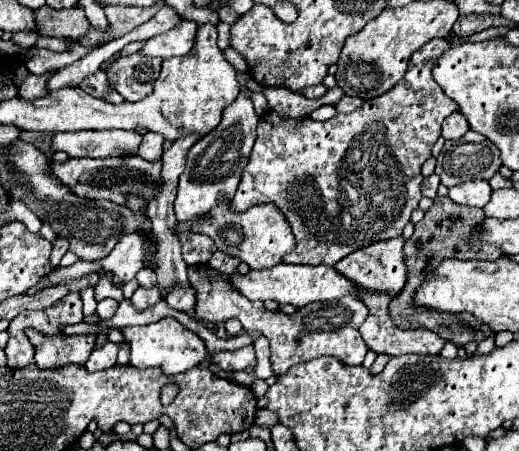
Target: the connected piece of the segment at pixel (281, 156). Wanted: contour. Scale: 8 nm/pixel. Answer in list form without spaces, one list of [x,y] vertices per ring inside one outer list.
[[[435,39],[423,45],[411,61],[409,69],[391,91],[365,101],[359,109],[347,115],[335,115],[329,121],[313,121],[309,117],[287,119],[277,113],[265,113],[257,125],[257,141],[249,155],[249,163],[241,175],[241,183],[233,197],[233,209],[245,211],[255,203],[275,203],[287,217],[295,235],[295,251],[287,253],[283,263],[297,265],[335,265],[349,253],[367,247],[375,241],[399,237],[411,221],[411,211],[421,199],[421,165],[431,157],[431,147],[439,139],[441,121],[457,111],[457,105],[435,85],[431,65],[435,57],[449,49],[445,39]]]

